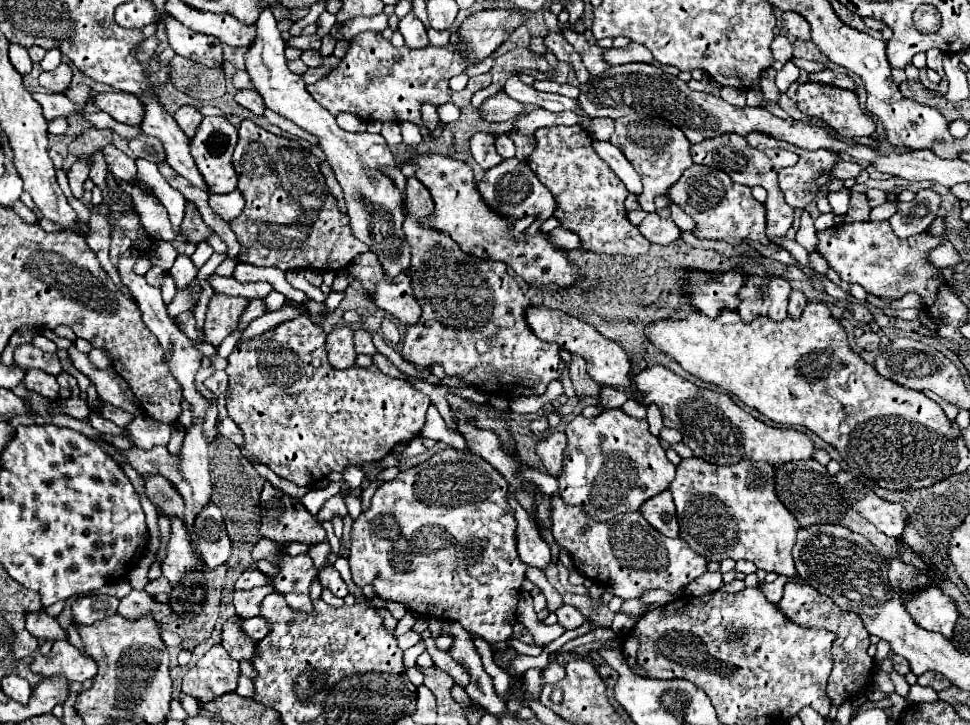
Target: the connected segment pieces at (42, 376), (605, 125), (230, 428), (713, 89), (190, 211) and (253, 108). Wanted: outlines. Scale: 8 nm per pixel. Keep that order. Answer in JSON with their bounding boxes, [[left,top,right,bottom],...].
[[22,370,60,398],[592,118,614,140],[218,416,242,446],[688,78,720,94],[182,202,210,244],[234,90,264,116]]

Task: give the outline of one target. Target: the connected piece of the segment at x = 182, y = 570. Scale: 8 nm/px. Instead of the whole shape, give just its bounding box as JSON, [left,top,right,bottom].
[162,516,190,586]

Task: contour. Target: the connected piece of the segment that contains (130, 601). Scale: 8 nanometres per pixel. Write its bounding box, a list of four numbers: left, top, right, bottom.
[118,590,170,624]

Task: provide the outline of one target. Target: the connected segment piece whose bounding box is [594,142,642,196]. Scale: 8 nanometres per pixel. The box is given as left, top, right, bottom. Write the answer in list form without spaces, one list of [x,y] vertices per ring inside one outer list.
[[[594,142],[596,154],[616,172],[616,176],[626,184],[628,192],[640,196],[642,194],[642,178],[638,172],[630,166],[630,162],[624,158],[624,154],[610,142]]]

